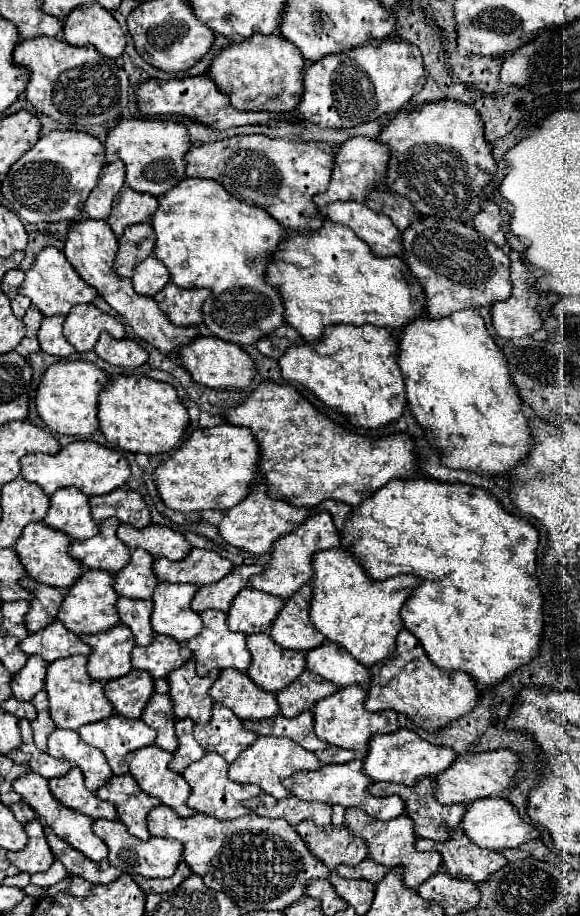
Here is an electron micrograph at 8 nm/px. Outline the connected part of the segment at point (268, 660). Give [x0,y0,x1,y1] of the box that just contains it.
[246,633,304,691]

